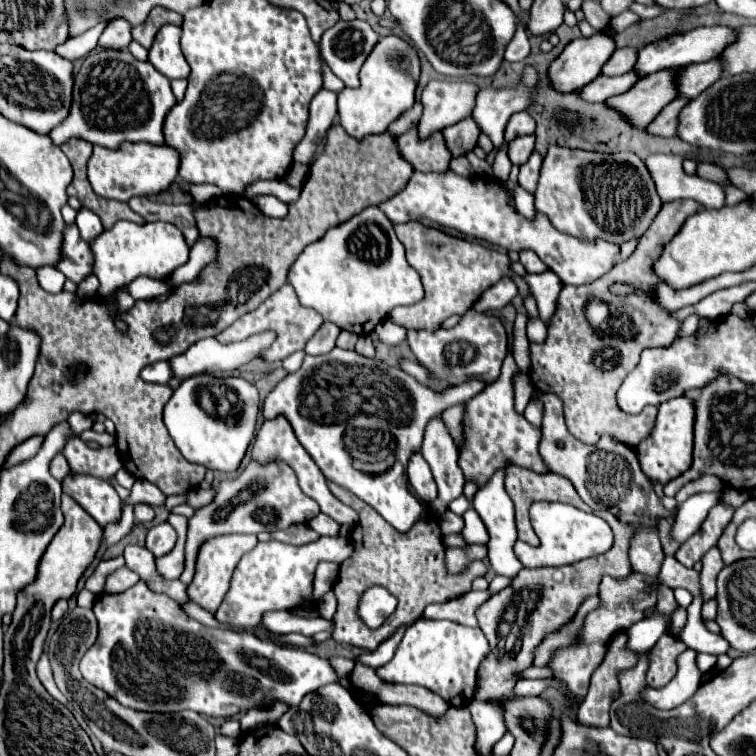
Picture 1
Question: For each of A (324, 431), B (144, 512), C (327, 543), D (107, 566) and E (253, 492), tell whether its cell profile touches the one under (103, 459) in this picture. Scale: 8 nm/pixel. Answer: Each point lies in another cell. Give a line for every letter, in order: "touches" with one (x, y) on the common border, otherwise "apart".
A: apart
B: apart
C: apart
D: apart
E: apart

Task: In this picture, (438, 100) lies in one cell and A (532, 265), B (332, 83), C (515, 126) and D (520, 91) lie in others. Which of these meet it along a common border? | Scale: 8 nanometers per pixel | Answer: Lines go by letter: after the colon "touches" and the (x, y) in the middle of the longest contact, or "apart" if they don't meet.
A: apart
B: apart
C: apart
D: touches (474, 102)

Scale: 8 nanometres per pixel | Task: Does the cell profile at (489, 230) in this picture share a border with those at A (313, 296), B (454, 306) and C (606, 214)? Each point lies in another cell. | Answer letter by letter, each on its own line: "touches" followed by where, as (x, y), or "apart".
A: touches (385, 215)
B: touches (468, 236)
C: touches (573, 235)

